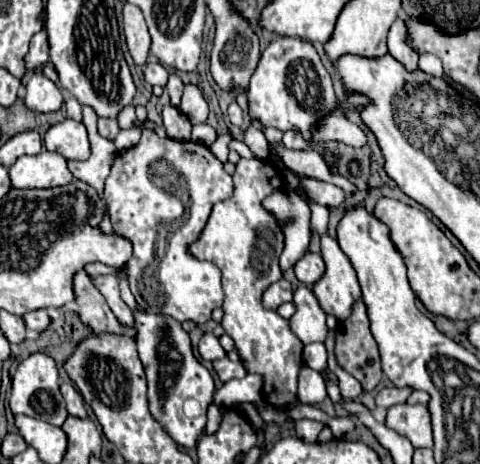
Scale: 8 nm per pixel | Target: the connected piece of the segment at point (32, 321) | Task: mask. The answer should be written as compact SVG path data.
M44 309L30 311L30 313L26 313L22 319L24 319L24 323L26 323L28 329L38 331L38 333L46 331L46 329L48 329L48 323L50 323L50 317L48 317L48 313L46 313Z

